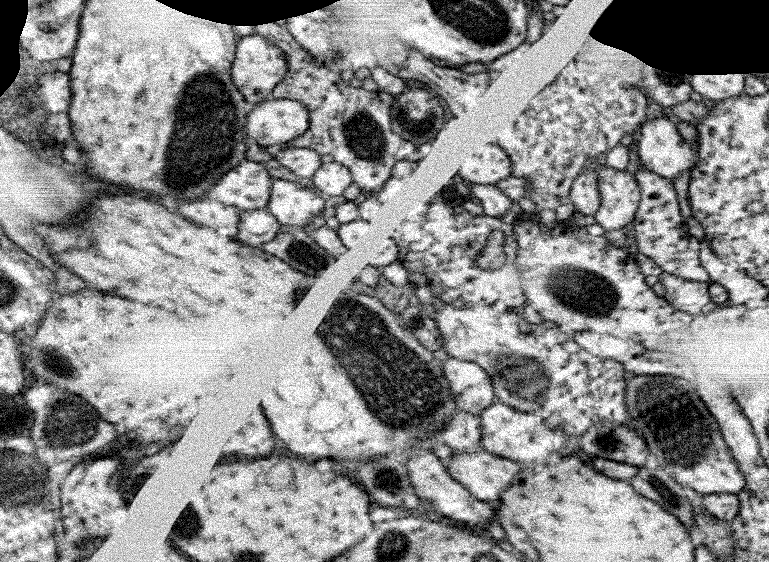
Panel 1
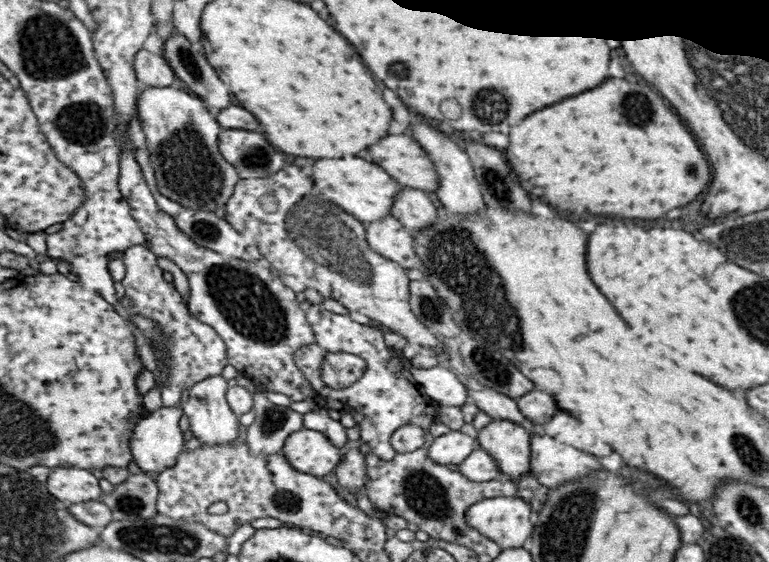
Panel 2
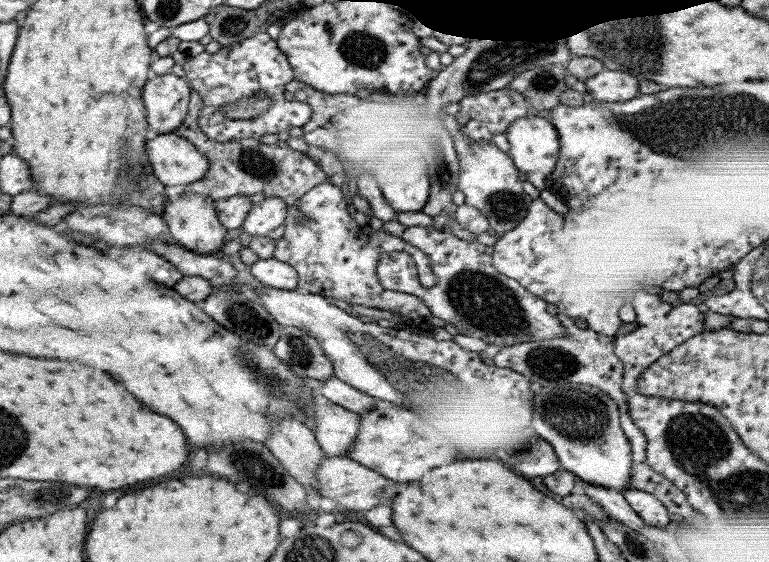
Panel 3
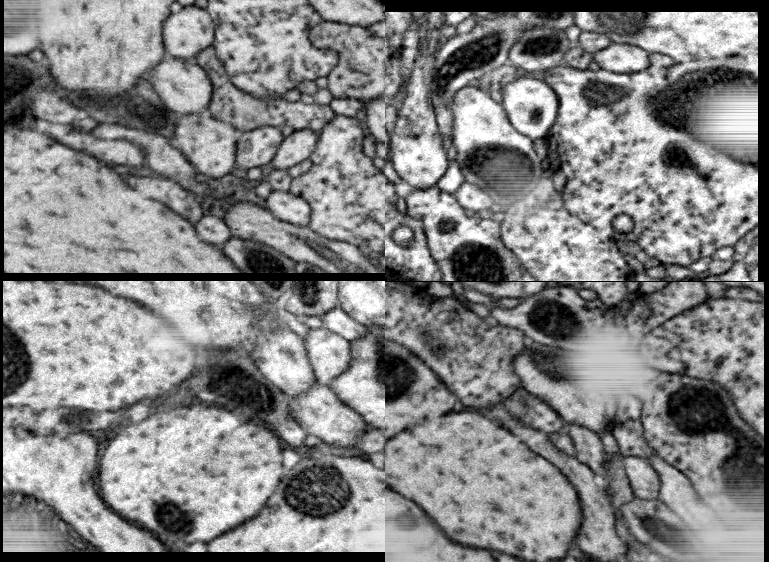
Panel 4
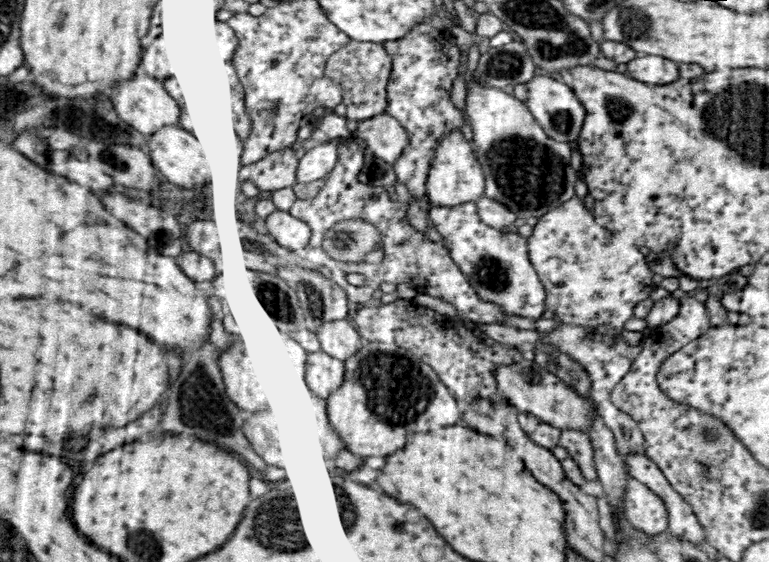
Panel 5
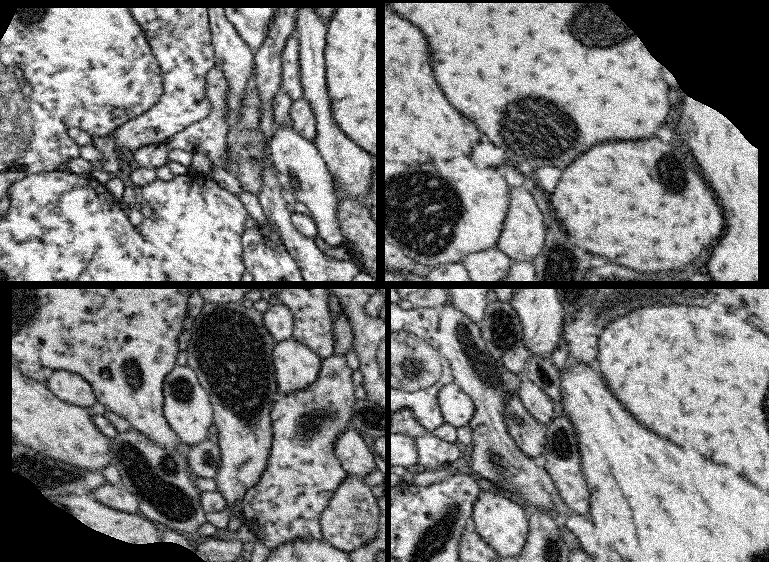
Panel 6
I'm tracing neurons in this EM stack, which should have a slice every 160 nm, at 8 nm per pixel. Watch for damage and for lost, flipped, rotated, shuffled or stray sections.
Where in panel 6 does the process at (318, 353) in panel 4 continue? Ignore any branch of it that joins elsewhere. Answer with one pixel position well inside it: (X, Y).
(487, 269)

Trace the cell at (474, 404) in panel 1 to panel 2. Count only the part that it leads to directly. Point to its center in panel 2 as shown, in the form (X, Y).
(389, 238)

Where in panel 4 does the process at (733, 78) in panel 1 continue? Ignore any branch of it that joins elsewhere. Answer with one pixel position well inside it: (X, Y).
(620, 58)

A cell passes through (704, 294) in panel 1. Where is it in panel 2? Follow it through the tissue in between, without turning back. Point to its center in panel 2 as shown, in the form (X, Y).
(198, 352)

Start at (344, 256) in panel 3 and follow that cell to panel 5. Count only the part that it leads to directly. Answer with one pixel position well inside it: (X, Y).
(409, 259)

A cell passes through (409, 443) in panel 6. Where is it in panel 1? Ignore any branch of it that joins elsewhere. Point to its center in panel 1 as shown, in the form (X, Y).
(331, 180)

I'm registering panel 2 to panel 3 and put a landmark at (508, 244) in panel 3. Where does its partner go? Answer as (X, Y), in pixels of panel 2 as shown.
(219, 363)

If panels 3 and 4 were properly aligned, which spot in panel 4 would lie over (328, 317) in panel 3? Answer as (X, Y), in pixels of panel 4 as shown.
(347, 260)

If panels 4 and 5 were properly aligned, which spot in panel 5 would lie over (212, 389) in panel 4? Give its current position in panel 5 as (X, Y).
(188, 423)

